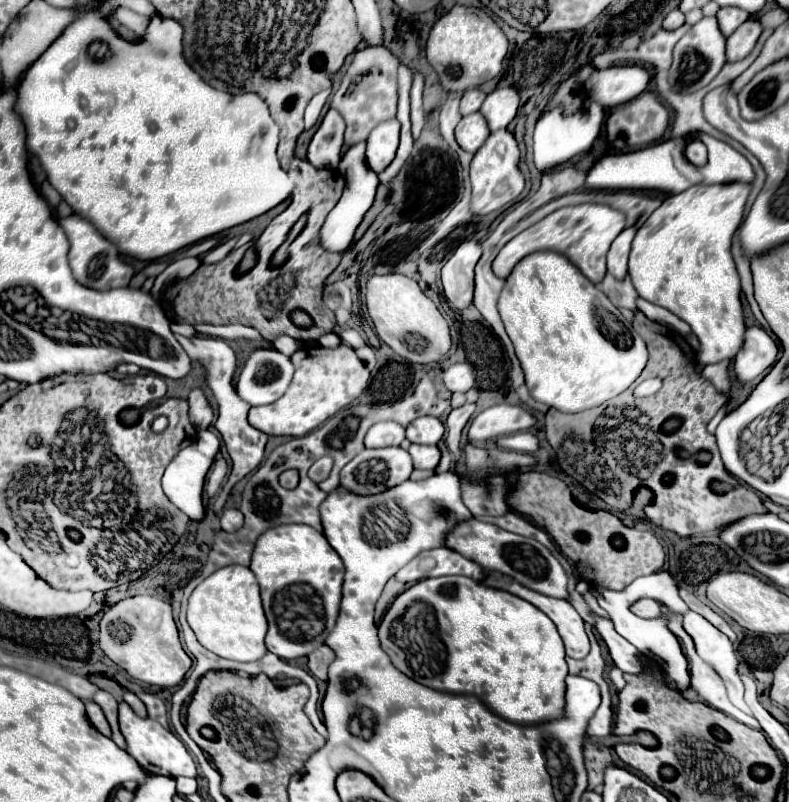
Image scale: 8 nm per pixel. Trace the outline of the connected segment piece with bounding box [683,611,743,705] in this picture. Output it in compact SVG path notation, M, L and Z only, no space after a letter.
M687 611L683 615L683 627L693 637L697 655L707 665L711 665L713 671L723 679L731 703L739 705L743 701L743 683L737 673L739 661L731 641L719 629L715 629L707 619L699 617L693 611Z

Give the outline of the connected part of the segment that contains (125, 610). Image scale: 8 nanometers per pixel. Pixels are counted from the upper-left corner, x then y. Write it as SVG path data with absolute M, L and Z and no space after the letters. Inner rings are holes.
M149 595L129 597L113 605L101 619L101 639L99 645L103 653L125 669L133 679L147 685L157 685L161 689L175 687L183 681L191 667L189 655L183 651L177 635L177 627L171 615L171 605ZM113 623L127 623L127 639L117 639L113 633Z

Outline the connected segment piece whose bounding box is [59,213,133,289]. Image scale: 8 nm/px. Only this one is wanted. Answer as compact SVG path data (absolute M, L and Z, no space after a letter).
M69 215L63 217L59 221L59 225L63 227L71 249L69 249L69 267L73 271L73 277L89 287L89 289L113 289L113 287L127 287L131 277L133 277L133 267L125 265L119 259L119 251L113 243L109 243L101 233L97 233L97 229L85 221L81 215Z

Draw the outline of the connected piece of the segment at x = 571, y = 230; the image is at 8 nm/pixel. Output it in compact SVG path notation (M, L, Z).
M583 203L575 207L563 207L555 213L547 215L539 223L531 225L529 229L515 235L495 257L493 273L497 277L507 279L513 267L527 255L537 251L557 251L563 253L591 283L599 283L605 277L605 255L613 243L613 239L625 229L625 215L609 205L597 203Z

